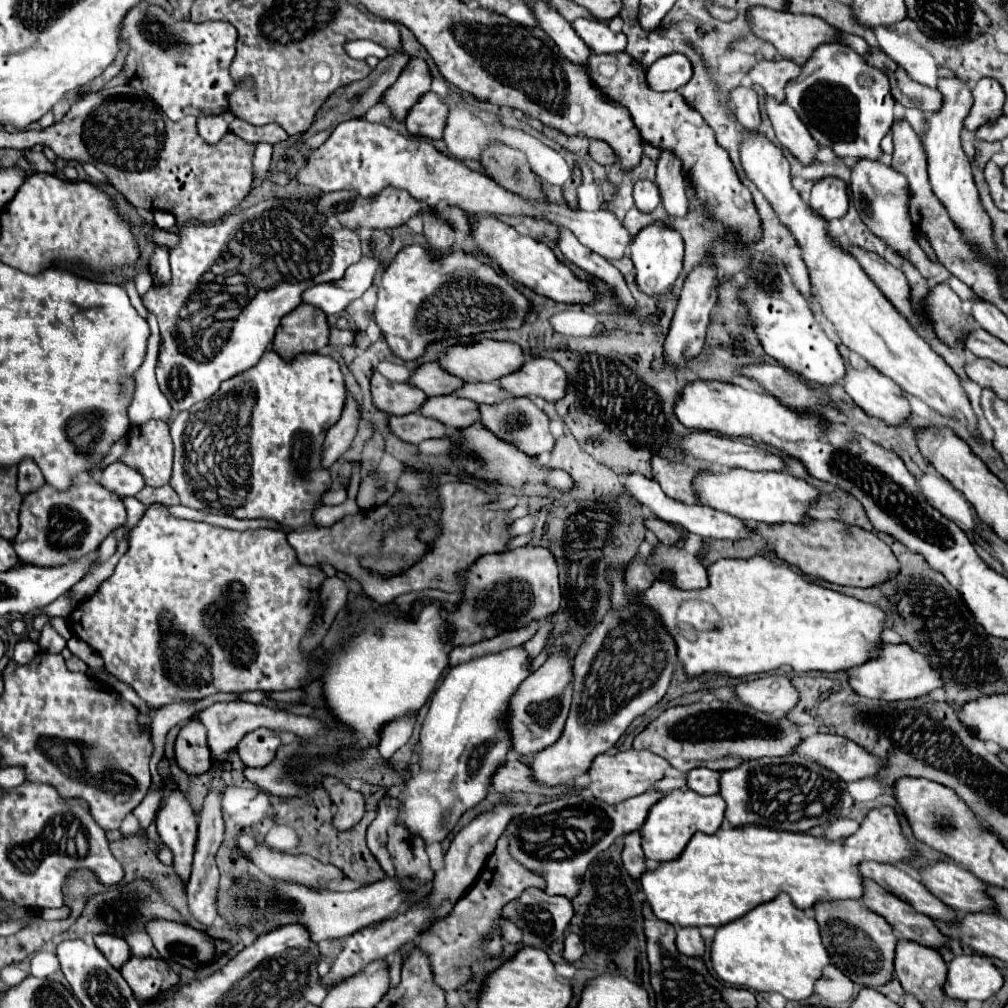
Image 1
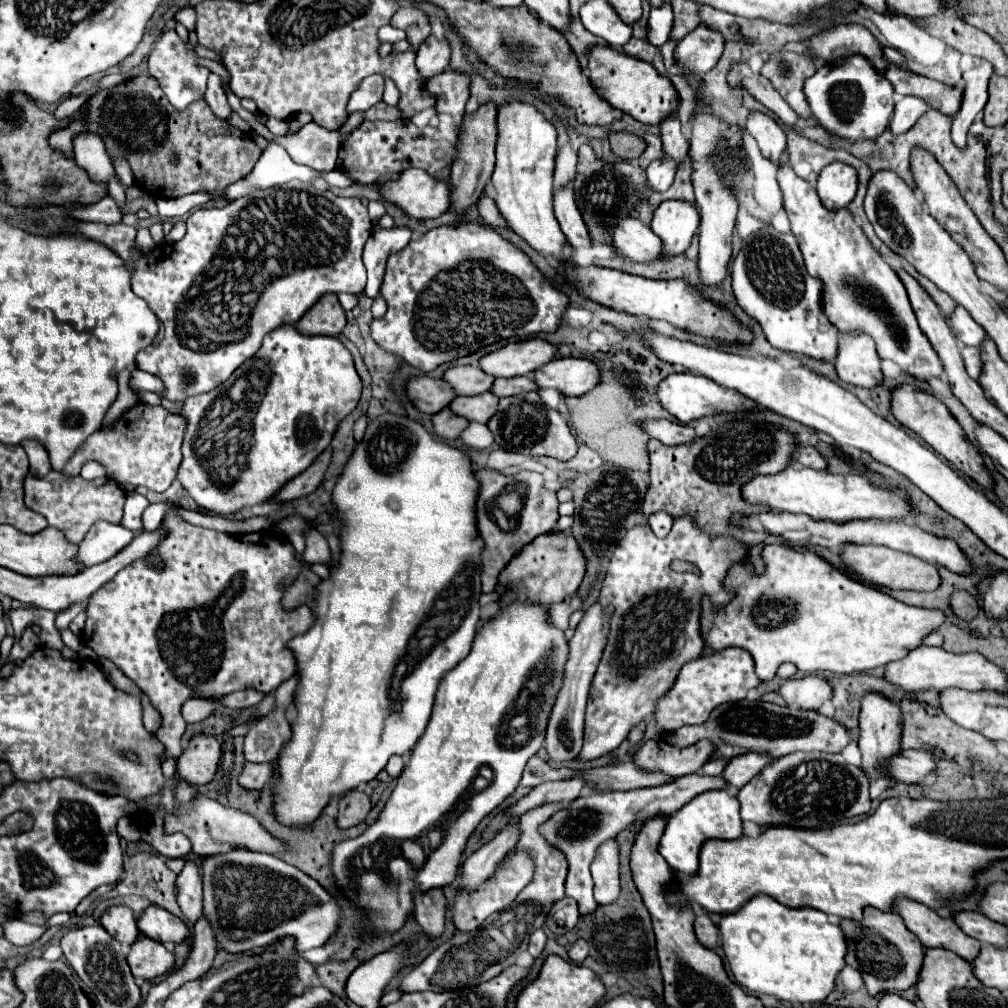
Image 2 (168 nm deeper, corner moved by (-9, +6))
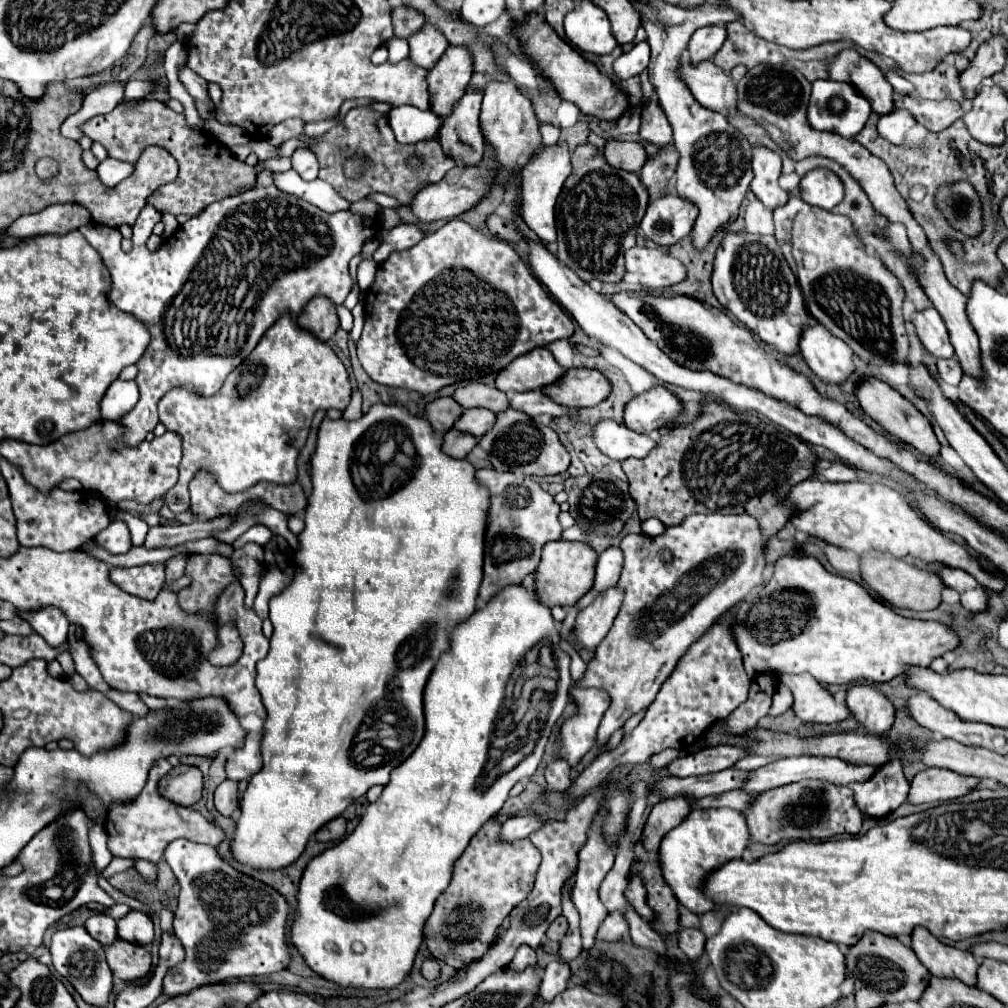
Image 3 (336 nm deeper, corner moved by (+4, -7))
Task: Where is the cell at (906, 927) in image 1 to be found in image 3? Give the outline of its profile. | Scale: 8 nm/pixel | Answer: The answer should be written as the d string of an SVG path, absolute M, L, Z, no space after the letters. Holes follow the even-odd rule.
M916 927L912 933L912 949L920 963L934 977L948 977L964 981L966 985L976 985L978 961L972 953L964 953L956 947L940 943L924 927Z

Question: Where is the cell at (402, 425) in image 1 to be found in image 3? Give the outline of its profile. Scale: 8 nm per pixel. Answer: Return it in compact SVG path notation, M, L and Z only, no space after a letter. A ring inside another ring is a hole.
M450 429L444 435L444 453L448 453L454 459L464 459L474 447L478 445L478 439L470 433L462 433L456 429Z

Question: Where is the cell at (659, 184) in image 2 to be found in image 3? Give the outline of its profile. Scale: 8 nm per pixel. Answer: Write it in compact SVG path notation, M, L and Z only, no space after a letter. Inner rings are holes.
M668 143L666 147L662 147L654 157L650 157L646 161L646 165L640 171L640 179L646 187L660 187L664 189L668 179L672 177L674 169L678 165L678 153L674 143Z

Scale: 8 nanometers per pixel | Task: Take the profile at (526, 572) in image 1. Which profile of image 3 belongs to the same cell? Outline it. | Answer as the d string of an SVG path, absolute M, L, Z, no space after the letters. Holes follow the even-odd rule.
M550 541L544 547L542 561L536 571L536 591L538 591L540 599L544 599L544 603L548 607L576 605L580 601L580 597L584 597L584 593L588 593L594 585L596 563L598 563L596 551L588 549L588 545L584 545L580 541L554 541L554 543Z

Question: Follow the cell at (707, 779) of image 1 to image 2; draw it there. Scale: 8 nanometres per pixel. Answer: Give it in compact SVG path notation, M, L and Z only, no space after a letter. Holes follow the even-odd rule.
M743 754L743 756L735 756L729 760L729 764L723 770L723 780L733 786L733 788L741 788L747 784L747 780L751 780L757 772L761 772L761 768L769 762L773 762L775 758L771 756L761 756L761 754Z

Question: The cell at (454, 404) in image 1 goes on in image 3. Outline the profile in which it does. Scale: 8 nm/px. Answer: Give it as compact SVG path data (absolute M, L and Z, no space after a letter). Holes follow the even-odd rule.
M468 409L454 427L460 429L462 433L482 437L492 429L494 423L496 423L496 413L492 413L490 409Z

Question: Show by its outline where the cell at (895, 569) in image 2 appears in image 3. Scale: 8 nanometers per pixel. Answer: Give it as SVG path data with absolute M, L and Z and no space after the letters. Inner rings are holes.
M880 555L878 557L864 557L860 567L862 567L864 583L870 589L874 589L892 607L904 607L904 609L912 609L912 611L932 611L940 605L940 593L946 585L932 571L926 571L918 565L904 561L904 559L880 557Z

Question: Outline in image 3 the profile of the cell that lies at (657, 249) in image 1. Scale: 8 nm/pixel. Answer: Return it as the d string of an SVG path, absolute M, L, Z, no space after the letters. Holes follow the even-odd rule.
M666 193L650 201L640 229L654 243L670 247L692 231L696 217L698 207L692 201L676 193Z

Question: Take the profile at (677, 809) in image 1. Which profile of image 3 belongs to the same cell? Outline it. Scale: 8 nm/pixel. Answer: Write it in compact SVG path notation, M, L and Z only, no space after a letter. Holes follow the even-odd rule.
M694 809L680 827L672 829L660 845L660 863L664 879L674 891L680 905L688 911L702 915L716 907L716 903L704 893L706 877L732 859L740 859L748 847L750 835L746 815L734 809Z

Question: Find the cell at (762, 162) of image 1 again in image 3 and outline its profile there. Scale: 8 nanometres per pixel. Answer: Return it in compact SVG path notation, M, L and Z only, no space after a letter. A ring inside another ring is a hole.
M790 199L784 207L774 211L774 217L776 241L790 265L796 259L798 283L810 315L830 333L846 341L862 361L908 363L908 333L902 319L904 289L900 281L886 269L882 259L866 251L852 227L852 221L846 215L834 215L830 211L822 211L820 207L806 205L802 199Z

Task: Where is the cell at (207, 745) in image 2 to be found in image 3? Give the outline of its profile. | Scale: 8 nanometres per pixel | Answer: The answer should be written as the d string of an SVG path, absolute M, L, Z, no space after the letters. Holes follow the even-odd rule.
M178 765L158 781L158 791L168 801L190 807L202 797L202 773L198 767Z

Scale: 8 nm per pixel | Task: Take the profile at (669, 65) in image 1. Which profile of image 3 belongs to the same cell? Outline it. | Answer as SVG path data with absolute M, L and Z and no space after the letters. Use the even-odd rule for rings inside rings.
M708 25L696 29L696 33L690 37L690 61L700 63L712 59L716 51L722 47L724 39L726 39L724 25Z

